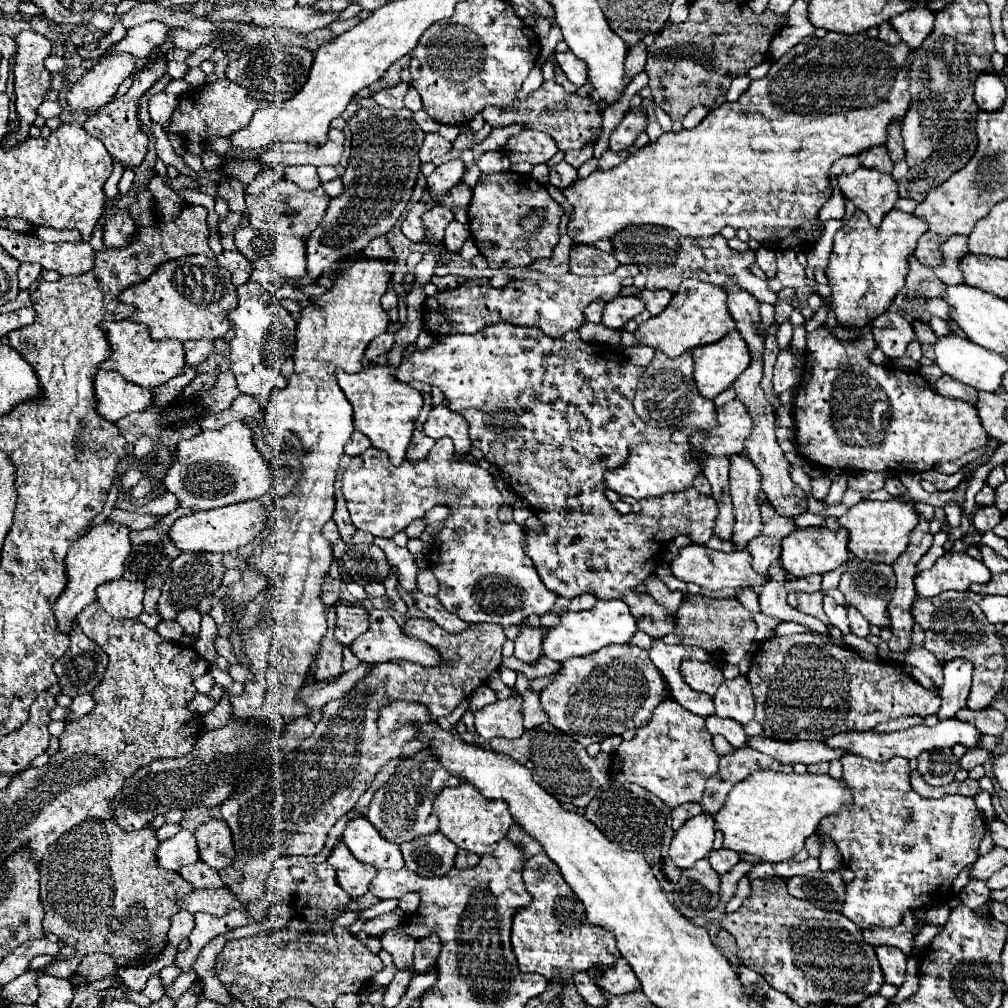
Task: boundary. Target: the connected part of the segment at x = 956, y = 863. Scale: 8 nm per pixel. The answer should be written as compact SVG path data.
M846 755L840 761L844 767L842 781L846 781L850 789L852 805L840 809L834 817L824 817L824 821L820 821L820 829L834 839L846 867L856 875L856 879L848 883L842 913L864 929L896 927L908 909L924 909L940 903L944 899L944 887L948 901L952 895L952 881L964 867L976 863L978 847L986 831L986 821L978 813L974 799L962 795L922 799L910 787L908 761L902 757L894 757L888 763L876 763L864 757Z

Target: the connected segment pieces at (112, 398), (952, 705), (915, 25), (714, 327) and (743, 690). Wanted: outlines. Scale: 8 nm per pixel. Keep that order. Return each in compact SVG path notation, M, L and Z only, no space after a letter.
M98 369L94 377L94 395L98 413L102 413L102 417L112 423L126 417L128 413L144 411L152 401L152 393L148 389L126 381L116 371L102 369Z
M954 659L944 665L944 683L940 689L942 707L938 719L954 719L960 709L966 707L966 697L972 683L972 663L964 659Z
M916 7L912 11L904 11L890 19L896 31L900 33L902 41L906 41L910 47L918 49L922 41L932 33L934 29L934 15L926 7Z
M686 279L678 293L672 297L668 309L660 313L658 317L650 317L648 321L640 323L634 331L634 337L638 345L652 347L654 351L662 351L668 357L680 357L682 353L720 341L728 331L732 331L736 323L732 321L728 307L726 307L726 291L716 285L706 285L696 279Z
M736 677L724 681L714 695L716 715L722 719L734 719L740 725L746 725L754 719L754 697L746 677Z

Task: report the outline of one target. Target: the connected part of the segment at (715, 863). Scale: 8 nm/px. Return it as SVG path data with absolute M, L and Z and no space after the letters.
M720 849L720 851L712 851L710 857L708 857L712 869L720 875L728 873L738 861L740 861L740 855L734 853L734 851L728 851L728 849Z

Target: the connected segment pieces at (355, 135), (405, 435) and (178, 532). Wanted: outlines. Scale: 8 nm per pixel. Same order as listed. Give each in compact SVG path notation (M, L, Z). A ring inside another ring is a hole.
M380 105L372 109L360 109L348 123L348 129L352 131L352 143L358 149L352 151L346 175L342 179L344 193L330 201L324 221L306 239L308 277L298 281L304 285L314 283L336 261L360 253L376 235L388 233L404 213L420 175L418 151L424 141L424 131L412 119L412 111L394 111Z
M366 365L356 375L336 371L336 381L354 407L354 427L370 439L372 447L384 451L392 465L400 465L406 457L406 449L414 431L414 419L424 405L422 393L406 383L396 381L390 373L390 367L382 365Z
M244 501L228 507L218 507L210 511L194 511L174 521L168 531L170 541L180 549L180 553L228 553L234 551L262 533L266 525L266 509L260 501Z

